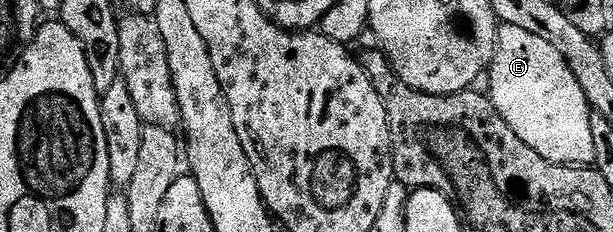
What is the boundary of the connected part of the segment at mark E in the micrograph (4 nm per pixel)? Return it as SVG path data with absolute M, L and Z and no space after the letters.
M501 24L497 30L497 49L487 72L488 80L488 97L507 126L511 126L511 130L515 130L535 154L556 164L593 164L595 142L591 138L593 112L589 100L571 66L551 42L519 26Z

